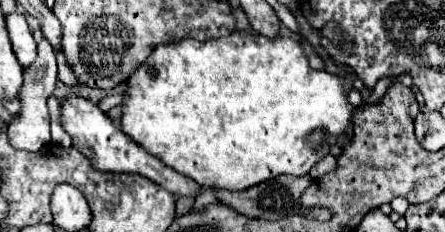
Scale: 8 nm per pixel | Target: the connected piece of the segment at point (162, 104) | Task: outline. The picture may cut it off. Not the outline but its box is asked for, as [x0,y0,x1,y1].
[122,31,356,191]

